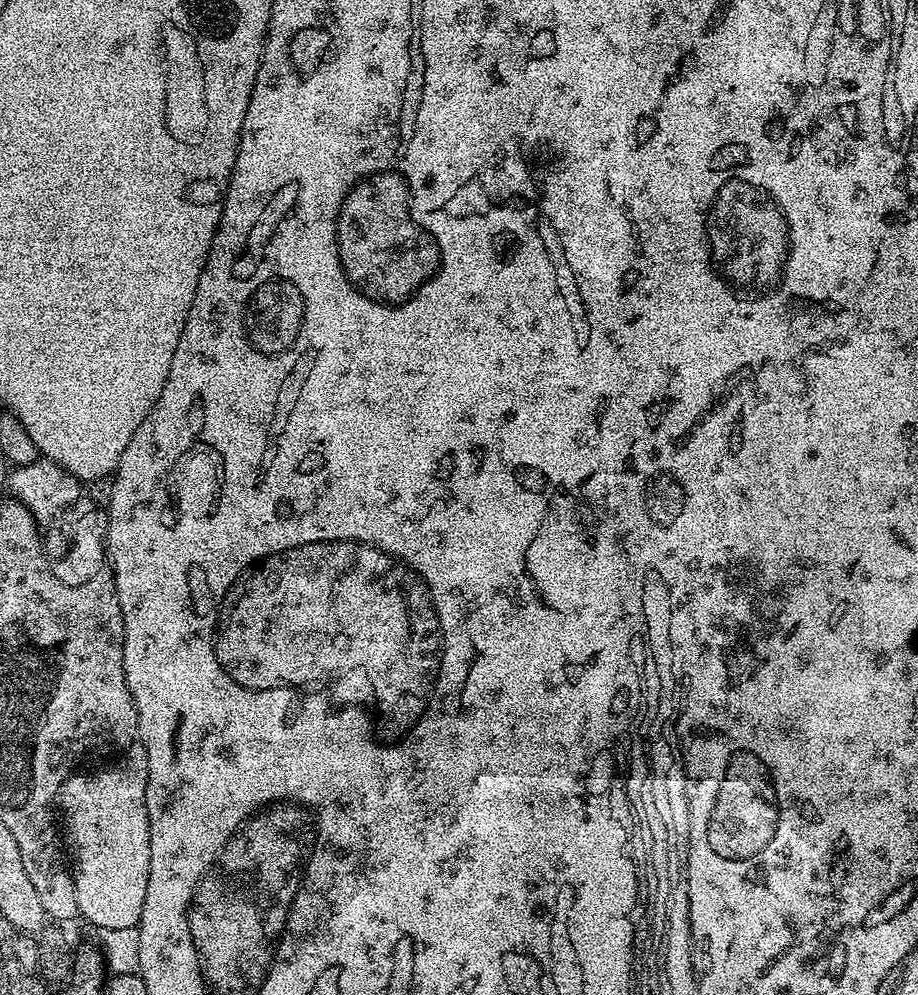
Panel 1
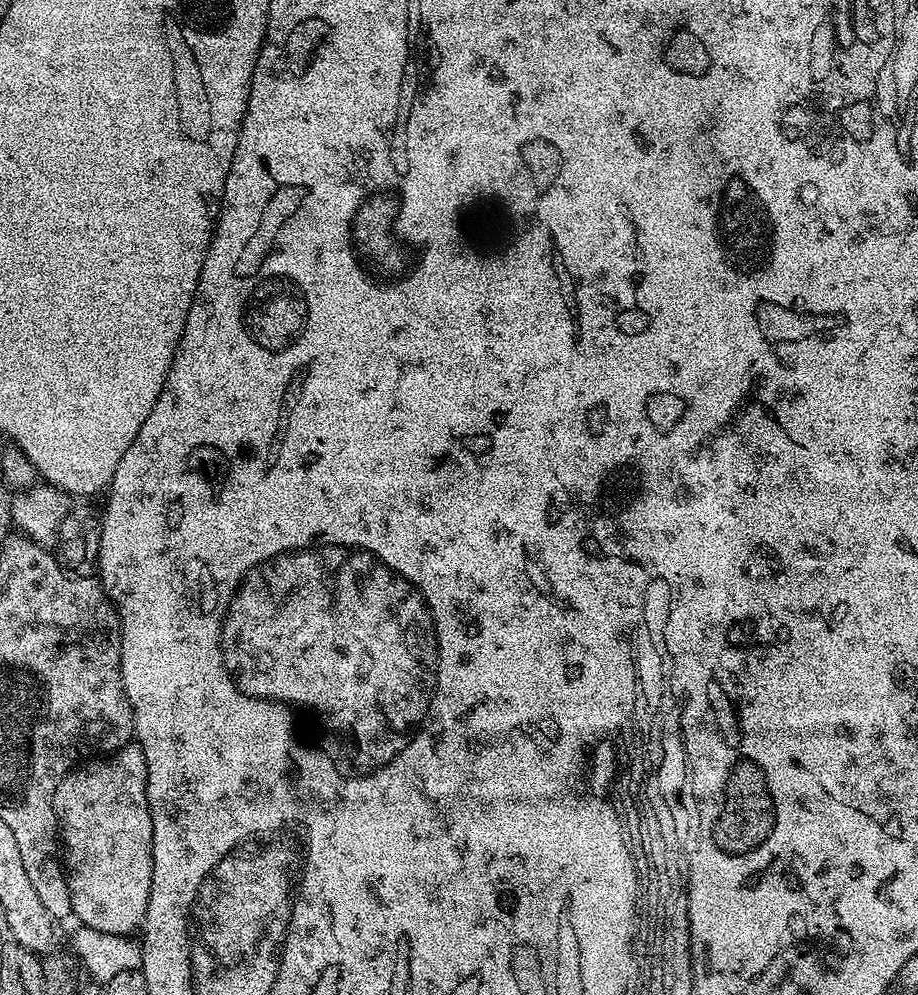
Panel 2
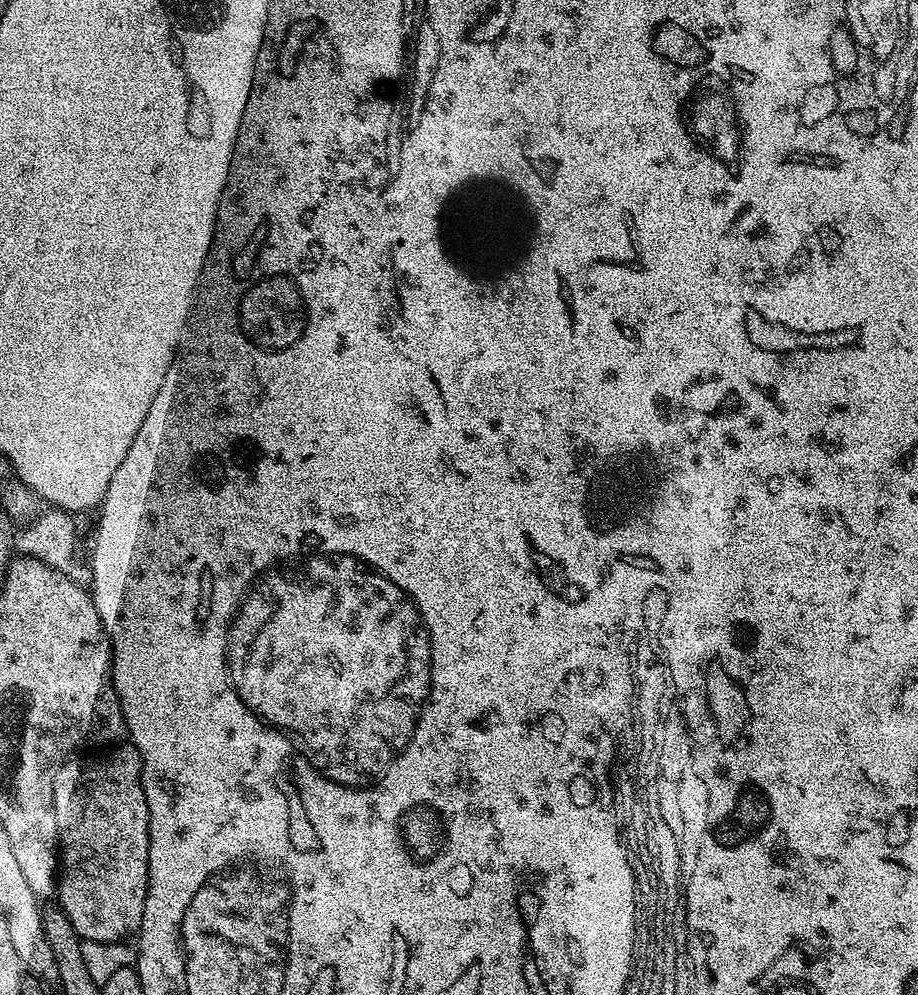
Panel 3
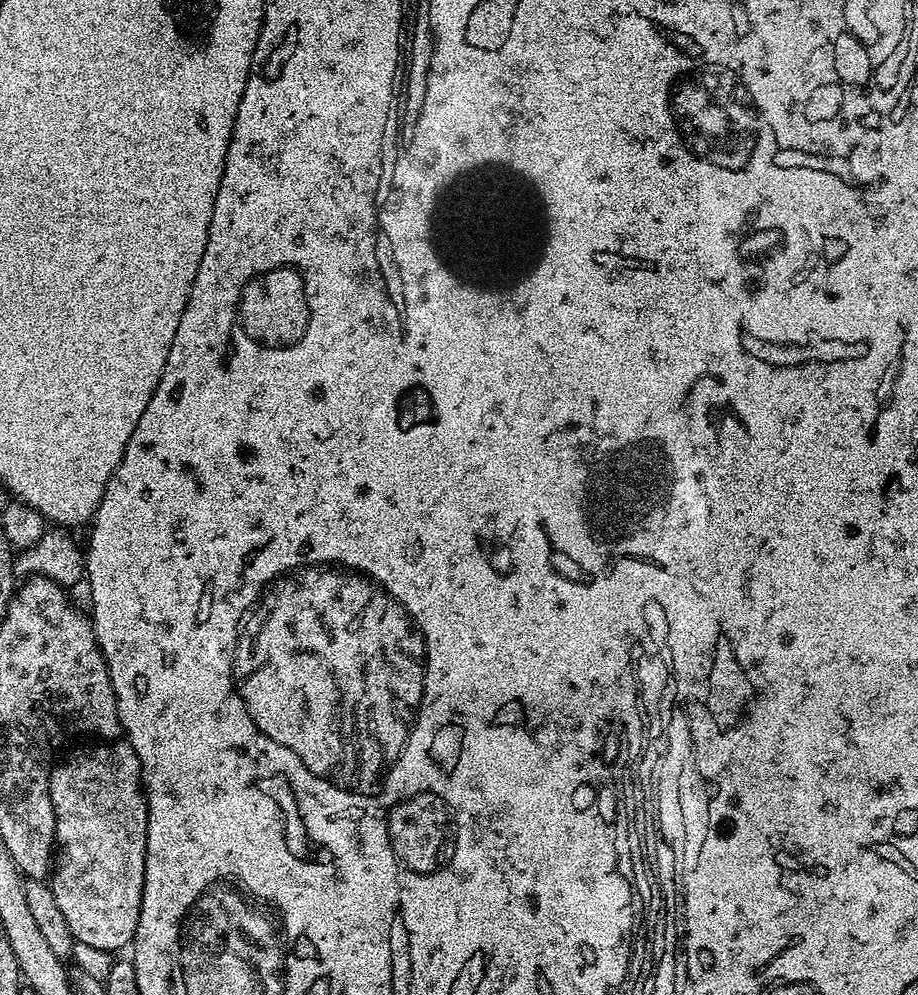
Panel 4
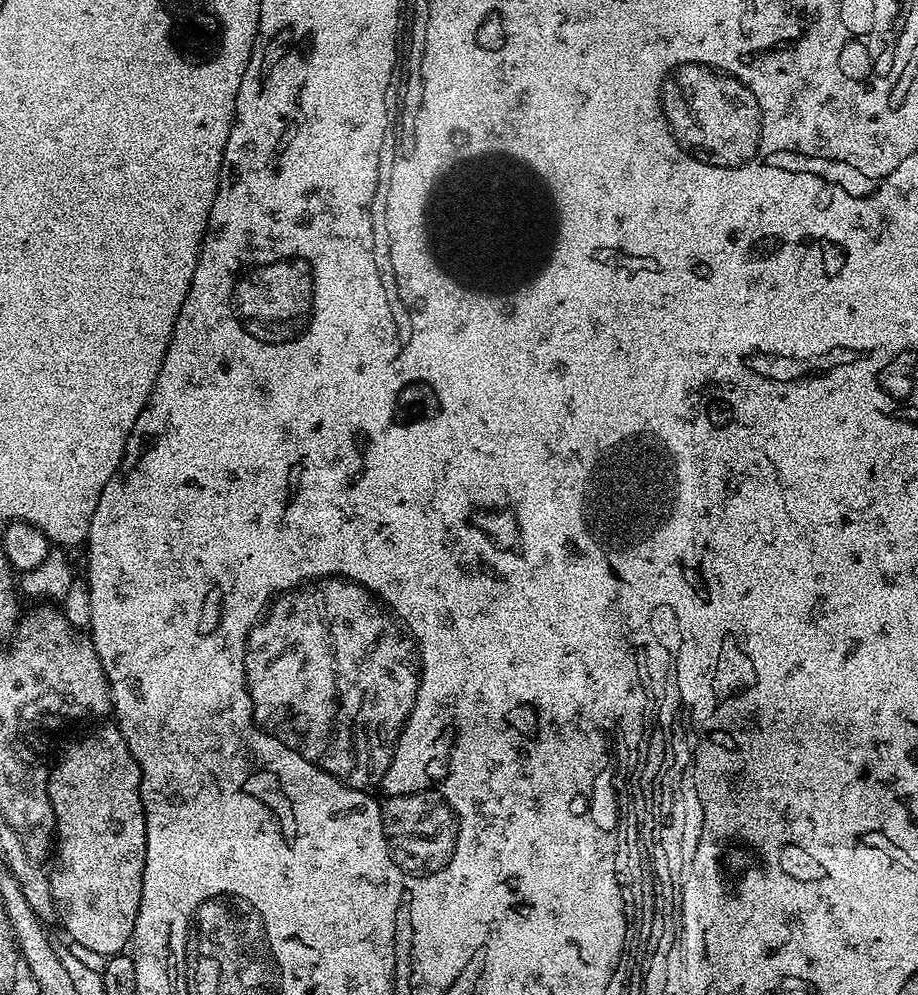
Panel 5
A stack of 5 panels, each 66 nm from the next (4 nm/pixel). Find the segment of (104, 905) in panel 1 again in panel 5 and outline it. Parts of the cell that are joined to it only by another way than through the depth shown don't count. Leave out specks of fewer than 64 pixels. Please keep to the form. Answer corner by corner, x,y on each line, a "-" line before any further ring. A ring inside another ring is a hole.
96,726
93,732
85,734
81,740
76,740
68,749
64,752
64,757
60,760
60,765
57,768
51,769
48,778
48,793
50,794
50,802
52,803
52,809
54,810
54,818
56,819
56,834
54,837
54,860
56,856
56,865
50,868
50,875
52,877
52,893
54,894
54,902
56,903
56,915
59,923
62,925
63,931
67,933
68,940
73,944
81,944
82,946
88,947
89,950
95,950
96,953
102,954
106,958
109,956
115,956
123,953
125,949
129,947
132,939
132,931
134,930
134,922
138,918
138,906
140,905
140,899
142,898
142,878
144,877
144,855
146,854
146,818
144,817
144,807
142,806
142,798
140,797
140,767
138,762
134,758
134,754
130,754
130,746
126,746
126,738
122,738
119,728
115,726
109,726
109,728
100,728
104,726

